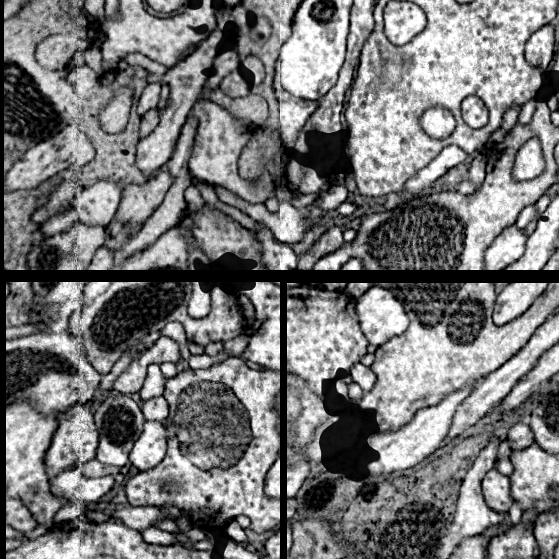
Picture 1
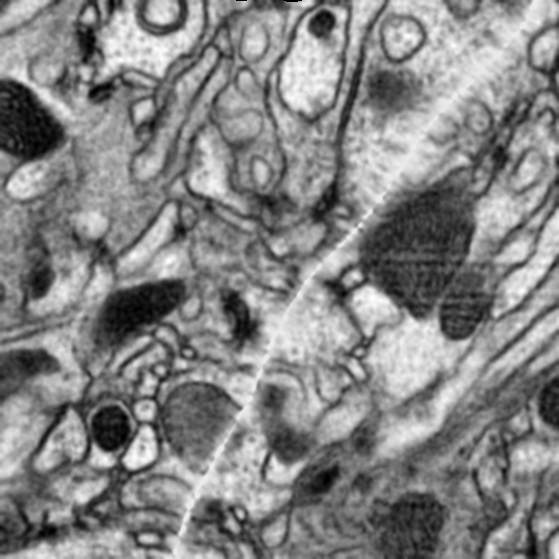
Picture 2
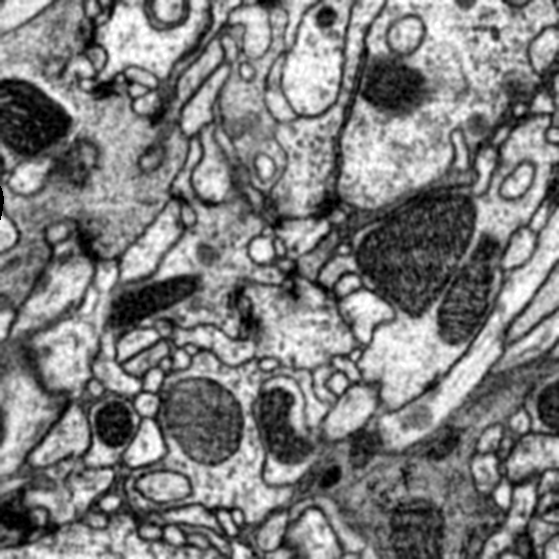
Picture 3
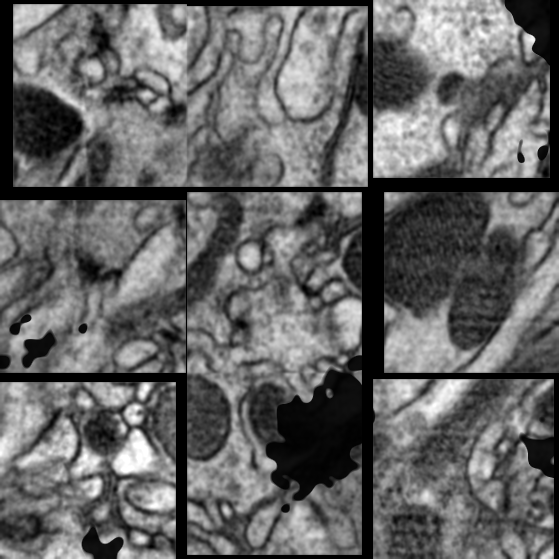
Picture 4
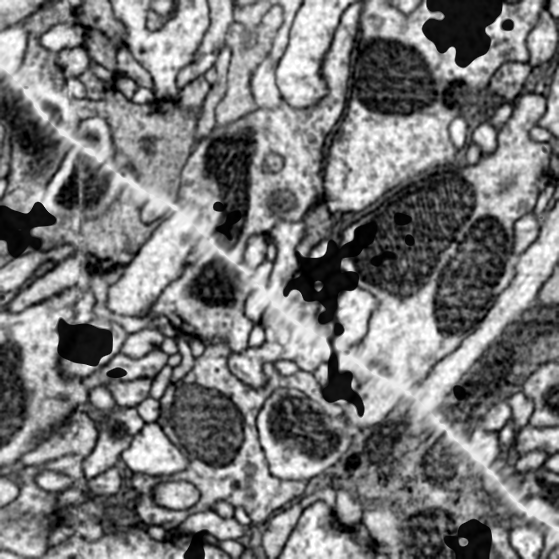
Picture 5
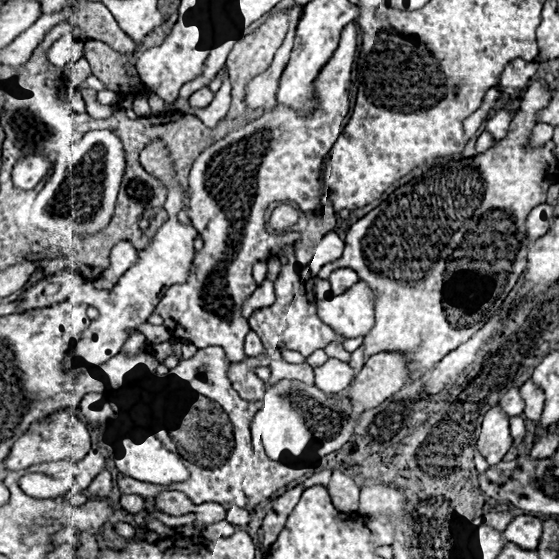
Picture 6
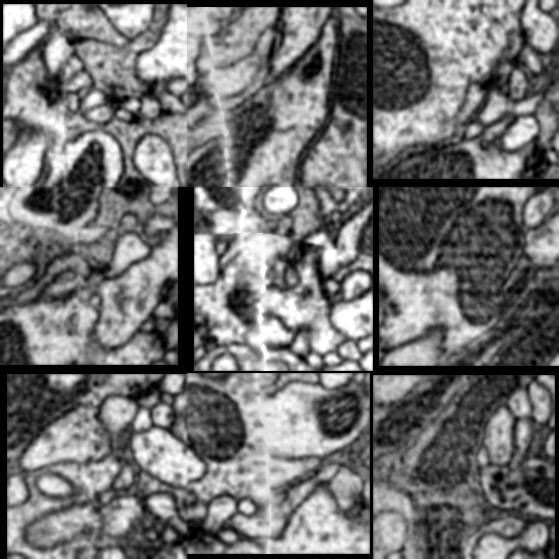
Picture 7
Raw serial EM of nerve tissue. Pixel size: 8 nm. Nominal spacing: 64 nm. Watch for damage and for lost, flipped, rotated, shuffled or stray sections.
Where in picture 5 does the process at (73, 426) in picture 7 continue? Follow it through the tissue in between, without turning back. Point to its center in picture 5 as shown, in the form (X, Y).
(78, 436)

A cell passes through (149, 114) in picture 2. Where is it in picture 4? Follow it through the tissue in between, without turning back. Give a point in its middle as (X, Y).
(163, 105)

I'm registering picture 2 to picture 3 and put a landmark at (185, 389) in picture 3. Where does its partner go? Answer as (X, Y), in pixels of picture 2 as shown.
(182, 393)

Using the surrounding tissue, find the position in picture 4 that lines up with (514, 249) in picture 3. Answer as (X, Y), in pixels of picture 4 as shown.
(525, 254)

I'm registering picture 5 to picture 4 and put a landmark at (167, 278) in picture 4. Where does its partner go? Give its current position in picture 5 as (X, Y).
(173, 269)

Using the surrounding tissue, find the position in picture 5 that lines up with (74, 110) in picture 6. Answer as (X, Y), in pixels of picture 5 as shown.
(71, 97)

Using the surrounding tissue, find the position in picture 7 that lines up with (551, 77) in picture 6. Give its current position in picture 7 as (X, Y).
(536, 70)

